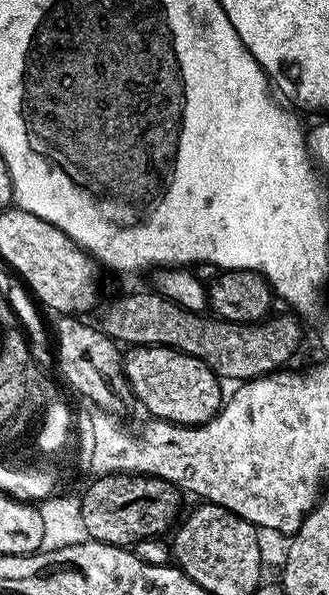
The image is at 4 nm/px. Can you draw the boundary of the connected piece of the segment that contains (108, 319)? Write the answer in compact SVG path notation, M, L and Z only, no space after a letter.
M134 292L122 296L110 303L105 310L100 327L106 335L117 343L126 343L133 347L164 347L176 349L178 352L192 354L200 358L209 366L220 380L234 380L245 382L254 380L258 376L269 375L282 367L298 350L302 340L302 328L297 317L273 315L255 324L228 323L218 317L195 313L176 306L165 296L150 292Z

